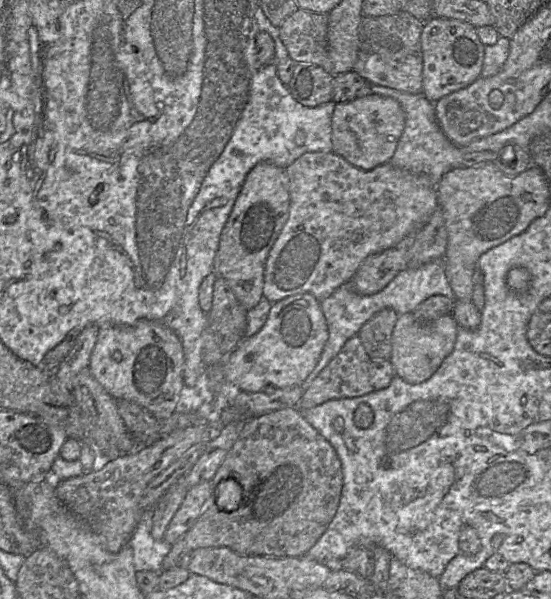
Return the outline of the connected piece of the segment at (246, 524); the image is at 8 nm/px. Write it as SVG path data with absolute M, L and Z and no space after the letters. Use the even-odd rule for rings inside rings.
M284 408L252 417L241 425L238 439L211 480L209 503L195 524L171 544L162 570L180 568L186 555L197 549L211 547L227 547L247 556L304 556L333 519L339 505L342 485L342 467L336 451L305 420L299 408ZM229 478L236 480L242 490L240 503L234 510L221 509L216 502L218 485Z

